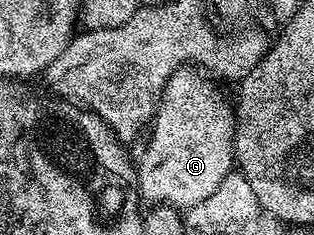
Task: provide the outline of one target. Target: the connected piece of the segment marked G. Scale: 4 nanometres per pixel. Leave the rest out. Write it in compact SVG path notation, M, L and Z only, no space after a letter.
M184 68L179 70L169 81L165 84L163 89L163 98L159 102L159 110L154 116L153 125L150 127L149 135L151 139L147 142L147 147L143 150L143 155L137 158L137 177L139 179L139 196L144 203L147 204L162 204L164 206L173 206L180 211L186 212L191 207L201 204L201 200L205 200L209 196L213 196L213 192L217 192L217 188L221 184L221 180L225 180L227 174L232 173L233 167L236 165L235 161L235 111L232 103L226 102L223 99L223 94L215 86L216 83L212 81L206 73L200 72L195 68Z

